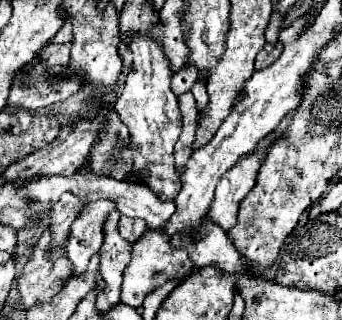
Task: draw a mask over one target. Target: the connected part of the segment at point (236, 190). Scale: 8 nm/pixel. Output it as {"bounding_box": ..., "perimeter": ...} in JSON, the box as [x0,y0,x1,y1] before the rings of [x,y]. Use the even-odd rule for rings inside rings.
{"bounding_box":[206,148,266,230],"perimeter":[[[260,148],[244,156],[238,162],[238,166],[234,166],[234,170],[228,170],[222,176],[216,188],[216,196],[206,214],[210,222],[222,226],[222,230],[230,230],[234,226],[242,198],[256,186],[256,176],[258,176],[264,154],[266,154],[266,148]]]}

